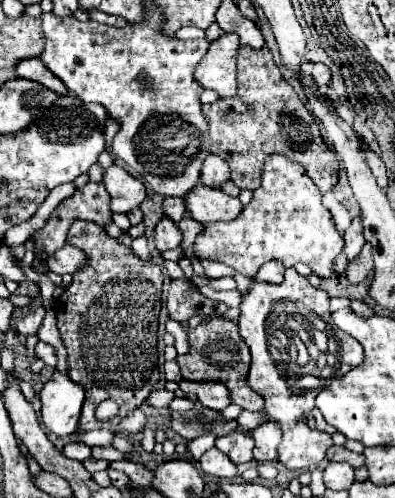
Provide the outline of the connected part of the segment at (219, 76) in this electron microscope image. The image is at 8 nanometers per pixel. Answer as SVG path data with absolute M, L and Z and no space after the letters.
M223 34L211 42L207 54L195 70L195 80L203 88L217 90L221 98L237 94L237 48L239 40L233 34Z

